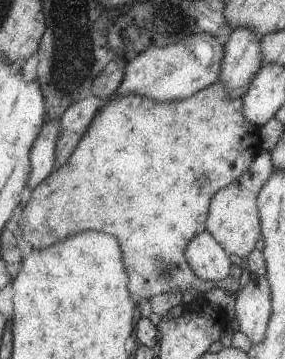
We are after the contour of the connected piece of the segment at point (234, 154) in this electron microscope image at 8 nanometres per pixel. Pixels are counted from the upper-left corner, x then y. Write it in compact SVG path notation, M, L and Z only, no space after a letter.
M219 81L213 85L209 85L201 89L198 93L187 98L179 100L171 100L171 102L157 102L153 98L145 98L139 94L129 94L129 96L112 96L107 100L106 104L95 114L95 118L91 121L90 128L87 129L85 136L80 139L77 148L73 150L73 154L69 156L69 160L59 168L52 172L31 194L29 200L24 204L23 212L19 216L19 228L25 241L31 244L32 248L47 248L54 245L55 242L61 242L75 236L87 232L87 230L97 230L97 232L107 232L111 236L115 236L119 240L123 254L123 264L127 272L129 280L129 292L137 294L139 298L150 299L152 296L165 294L180 290L182 293L194 289L198 295L197 299L202 300L203 294L215 288L215 281L202 281L189 266L186 260L186 246L198 237L199 234L207 230L207 222L209 222L210 202L215 194L226 186L239 181L243 175L250 169L254 162L254 158L262 152L261 130L246 118L244 112L243 98L231 98L231 92L227 90L227 86L223 86L223 82Z

